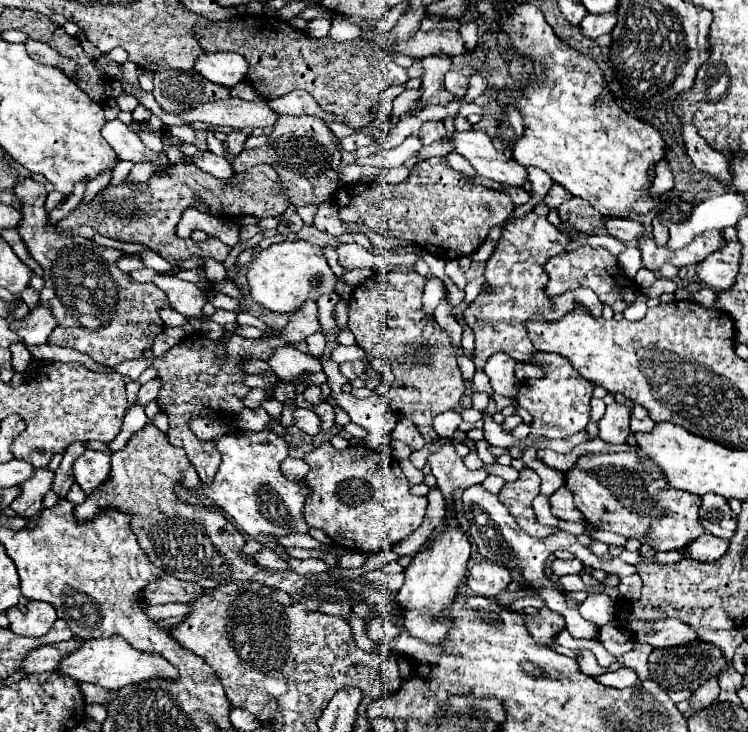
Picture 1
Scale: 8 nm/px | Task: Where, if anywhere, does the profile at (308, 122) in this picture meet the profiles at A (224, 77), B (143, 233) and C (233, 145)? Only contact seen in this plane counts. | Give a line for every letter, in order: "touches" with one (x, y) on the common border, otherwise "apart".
A: apart
B: touches (275, 171)
C: touches (236, 155)

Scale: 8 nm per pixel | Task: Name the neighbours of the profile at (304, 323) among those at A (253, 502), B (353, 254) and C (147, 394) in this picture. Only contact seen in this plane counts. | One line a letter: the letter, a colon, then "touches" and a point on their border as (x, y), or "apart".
A: touches (217, 468)
B: apart
C: touches (160, 386)

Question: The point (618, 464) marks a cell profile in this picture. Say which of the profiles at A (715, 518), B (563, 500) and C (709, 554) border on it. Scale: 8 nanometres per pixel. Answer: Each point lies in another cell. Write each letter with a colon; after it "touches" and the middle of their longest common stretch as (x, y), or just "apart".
A: touches (698, 516)
B: touches (574, 503)
C: touches (692, 541)

